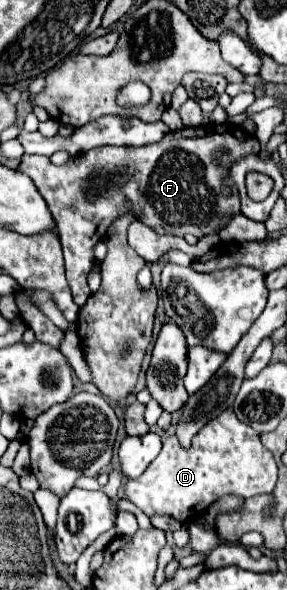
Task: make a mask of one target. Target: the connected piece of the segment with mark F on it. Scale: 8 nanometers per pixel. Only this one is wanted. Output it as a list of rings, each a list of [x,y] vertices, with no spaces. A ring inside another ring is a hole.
[[[212,123],[212,125],[200,127],[200,129],[186,127],[182,131],[166,135],[166,139],[162,139],[162,143],[152,143],[152,145],[142,145],[142,147],[112,147],[112,145],[94,147],[82,155],[72,157],[68,163],[64,163],[60,167],[52,165],[52,161],[44,155],[26,155],[24,153],[18,171],[28,175],[36,183],[40,195],[46,199],[46,203],[50,205],[50,211],[54,211],[54,217],[58,219],[60,243],[64,249],[64,263],[66,263],[66,279],[72,289],[74,303],[78,307],[82,307],[86,303],[86,299],[90,297],[86,277],[90,273],[90,267],[94,265],[92,247],[98,239],[105,240],[110,223],[122,215],[128,199],[132,201],[132,207],[138,213],[138,219],[142,223],[146,223],[148,227],[152,227],[156,233],[162,233],[162,235],[170,233],[170,235],[178,235],[178,237],[192,233],[198,239],[204,235],[210,235],[210,233],[218,233],[220,229],[224,229],[230,223],[230,219],[234,215],[240,213],[238,191],[236,191],[234,183],[228,179],[227,170],[240,157],[258,153],[258,151],[260,151],[260,141],[254,135],[248,135],[246,131],[242,133],[234,125],[230,125],[230,129],[228,129],[226,123],[224,125]],[[217,149],[227,149],[227,152],[220,159],[214,159]],[[96,175],[100,177],[102,189],[106,189],[106,191],[100,191],[96,195],[96,199],[90,199],[88,181]],[[226,185],[230,187],[230,195],[224,195]]]

